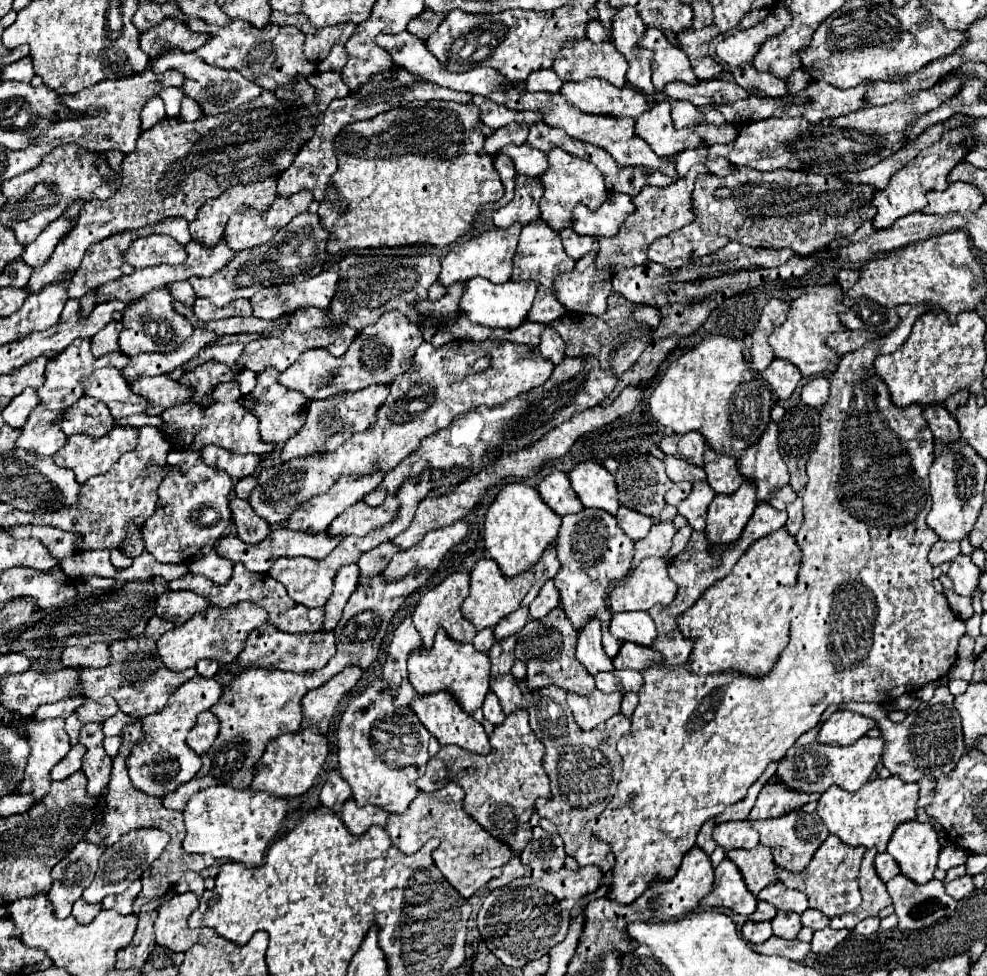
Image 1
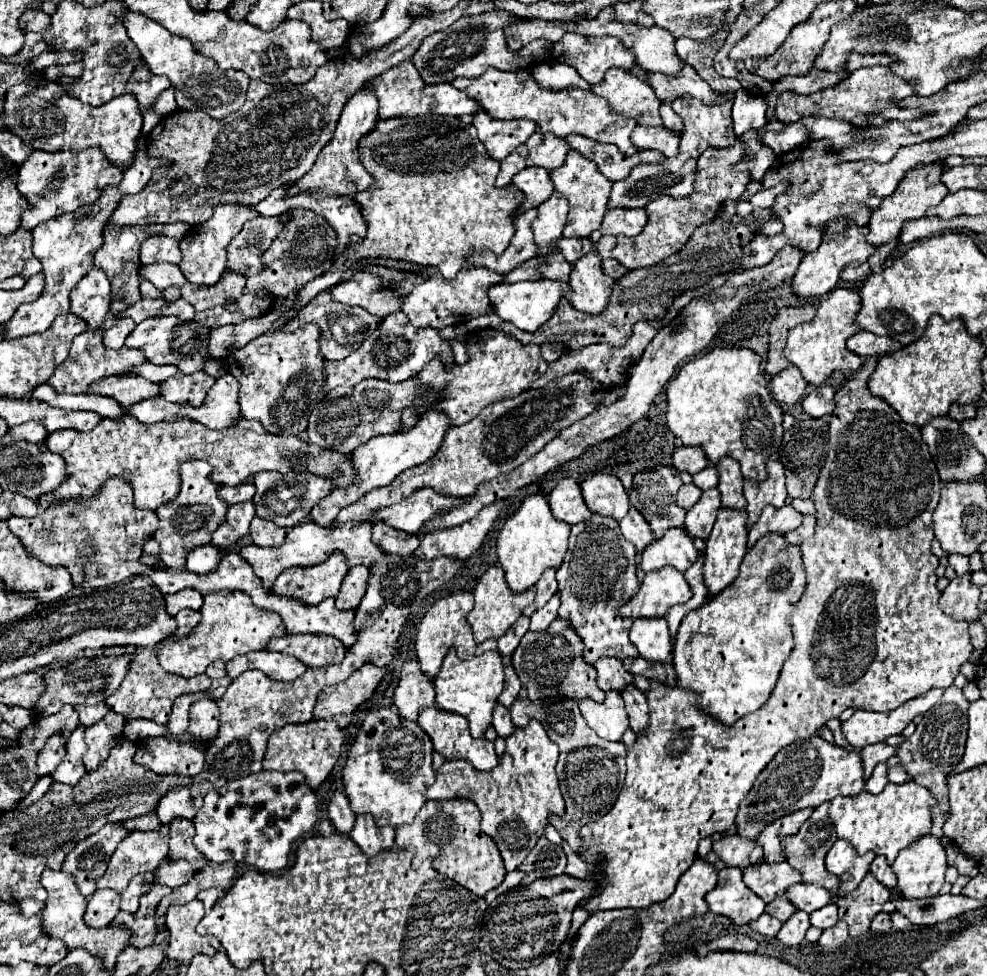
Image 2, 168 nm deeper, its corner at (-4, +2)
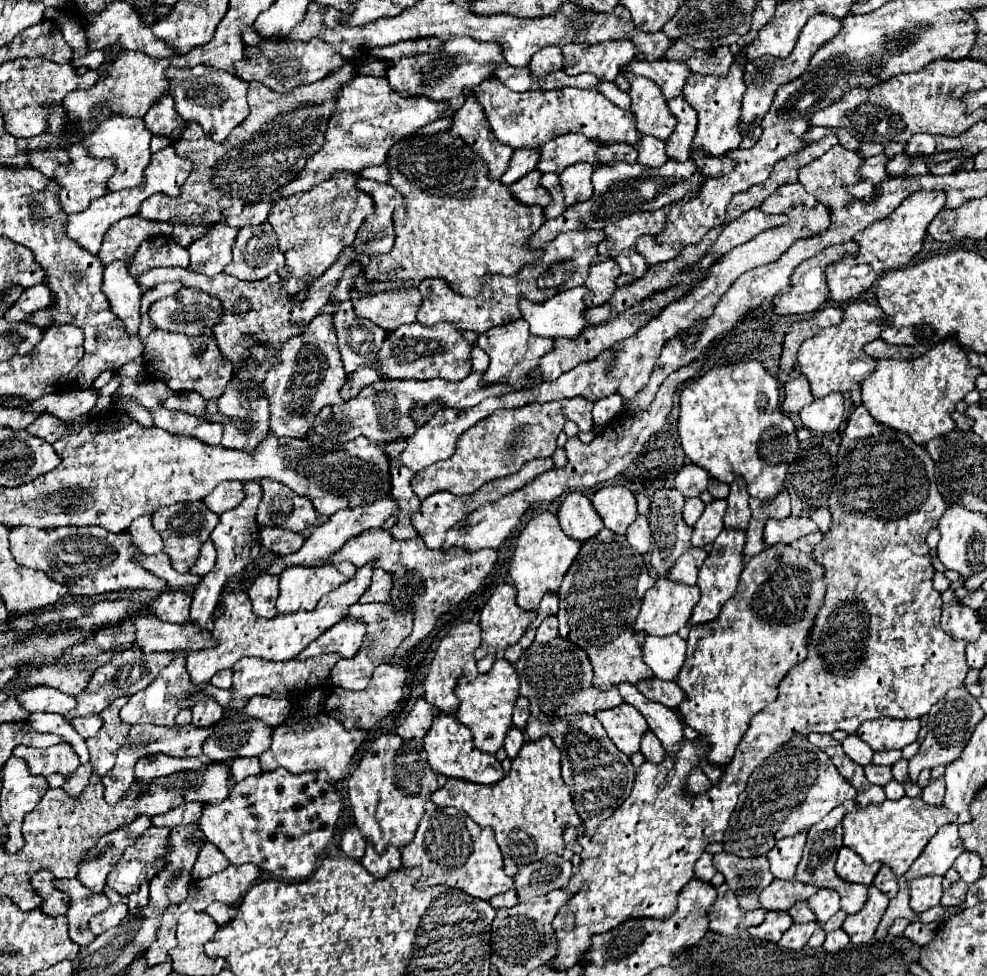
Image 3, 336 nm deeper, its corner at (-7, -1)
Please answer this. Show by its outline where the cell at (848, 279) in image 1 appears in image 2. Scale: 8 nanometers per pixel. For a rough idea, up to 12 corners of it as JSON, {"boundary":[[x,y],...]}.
{"boundary":[[942,162],[906,172],[868,222],[878,250],[856,268],[862,278],[898,244],[904,222],[944,200]]}

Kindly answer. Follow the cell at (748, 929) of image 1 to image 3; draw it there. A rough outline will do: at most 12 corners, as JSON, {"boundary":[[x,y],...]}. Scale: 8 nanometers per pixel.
{"boundary":[[769,911],[749,933],[777,943],[793,925],[787,911]]}

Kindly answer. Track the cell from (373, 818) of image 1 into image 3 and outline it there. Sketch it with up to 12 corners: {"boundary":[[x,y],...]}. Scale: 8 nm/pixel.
{"boundary":[[367,847],[361,865],[375,877],[385,879],[401,867],[401,853],[389,847],[377,855]]}

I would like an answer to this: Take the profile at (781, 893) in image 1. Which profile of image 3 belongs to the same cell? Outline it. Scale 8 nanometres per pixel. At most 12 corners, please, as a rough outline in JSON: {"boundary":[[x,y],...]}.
{"boundary":[[819,889],[811,899],[819,925],[833,917],[839,905],[839,893]]}

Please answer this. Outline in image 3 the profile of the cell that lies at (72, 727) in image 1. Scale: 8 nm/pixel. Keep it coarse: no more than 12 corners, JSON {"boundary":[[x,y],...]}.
{"boundary":[[91,763],[79,765],[73,775],[49,775],[51,789],[79,797],[89,785]]}

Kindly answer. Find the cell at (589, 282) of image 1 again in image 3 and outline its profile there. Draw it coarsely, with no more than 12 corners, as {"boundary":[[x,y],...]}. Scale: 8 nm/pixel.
{"boundary":[[613,259],[593,265],[587,307],[609,301],[621,269]]}

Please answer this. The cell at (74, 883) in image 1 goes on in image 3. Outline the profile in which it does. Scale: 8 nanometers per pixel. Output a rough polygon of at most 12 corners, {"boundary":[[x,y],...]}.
{"boundary":[[141,815],[133,825],[105,835],[79,881],[103,891],[125,849],[135,845],[151,819]]}

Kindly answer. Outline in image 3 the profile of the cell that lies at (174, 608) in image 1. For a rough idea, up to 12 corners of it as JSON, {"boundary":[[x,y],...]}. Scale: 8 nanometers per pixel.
{"boundary":[[163,587],[147,615],[167,623],[189,619],[191,595]]}

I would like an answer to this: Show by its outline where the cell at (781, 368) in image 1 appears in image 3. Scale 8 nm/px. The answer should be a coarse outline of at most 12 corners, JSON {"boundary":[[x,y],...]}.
{"boundary":[[803,375],[785,385],[785,413],[799,413],[813,403]]}

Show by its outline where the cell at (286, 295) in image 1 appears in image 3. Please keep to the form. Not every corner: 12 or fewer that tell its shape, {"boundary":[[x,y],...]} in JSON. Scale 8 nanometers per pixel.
{"boundary":[[417,289],[355,301],[355,313],[385,331],[417,321]]}

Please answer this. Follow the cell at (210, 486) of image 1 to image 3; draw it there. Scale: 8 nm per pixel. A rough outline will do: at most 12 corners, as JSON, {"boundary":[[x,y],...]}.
{"boundary":[[203,501],[153,513],[175,571],[195,565],[217,525]]}

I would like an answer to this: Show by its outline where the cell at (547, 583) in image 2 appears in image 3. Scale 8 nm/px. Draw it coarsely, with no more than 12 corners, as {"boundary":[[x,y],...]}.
{"boundary":[[545,595],[537,611],[539,627],[541,621],[555,615],[559,609],[557,595]]}

